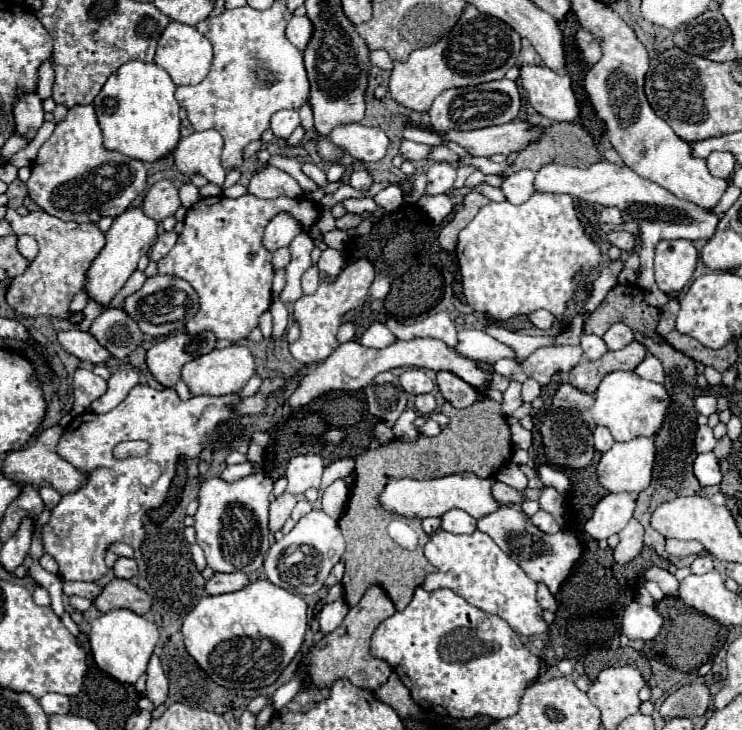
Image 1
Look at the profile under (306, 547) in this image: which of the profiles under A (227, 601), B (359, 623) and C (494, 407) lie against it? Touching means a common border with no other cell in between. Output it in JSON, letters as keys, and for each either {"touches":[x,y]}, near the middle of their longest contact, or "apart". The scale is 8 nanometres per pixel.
{"A":{"touches":[280,587]},"B":"apart","C":{"touches":[343,539]}}

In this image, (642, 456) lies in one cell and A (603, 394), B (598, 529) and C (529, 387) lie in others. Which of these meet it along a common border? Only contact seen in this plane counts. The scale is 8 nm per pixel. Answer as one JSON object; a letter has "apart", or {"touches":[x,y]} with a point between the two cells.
{"A":{"touches":[634,437]},"B":{"touches":[622,491]},"C":"apart"}

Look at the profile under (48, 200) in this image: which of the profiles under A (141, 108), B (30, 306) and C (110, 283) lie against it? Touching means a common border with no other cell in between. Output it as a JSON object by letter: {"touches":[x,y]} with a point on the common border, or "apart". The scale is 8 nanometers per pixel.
{"A":{"touches":[112,149]},"B":{"touches":[67,220]},"C":{"touches":[122,212]}}

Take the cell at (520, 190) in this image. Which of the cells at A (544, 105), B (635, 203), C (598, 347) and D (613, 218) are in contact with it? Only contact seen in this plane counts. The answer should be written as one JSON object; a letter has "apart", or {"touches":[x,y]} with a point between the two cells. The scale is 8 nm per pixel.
{"A":"apart","B":{"touches":[534,182]},"C":"apart","D":"apart"}

